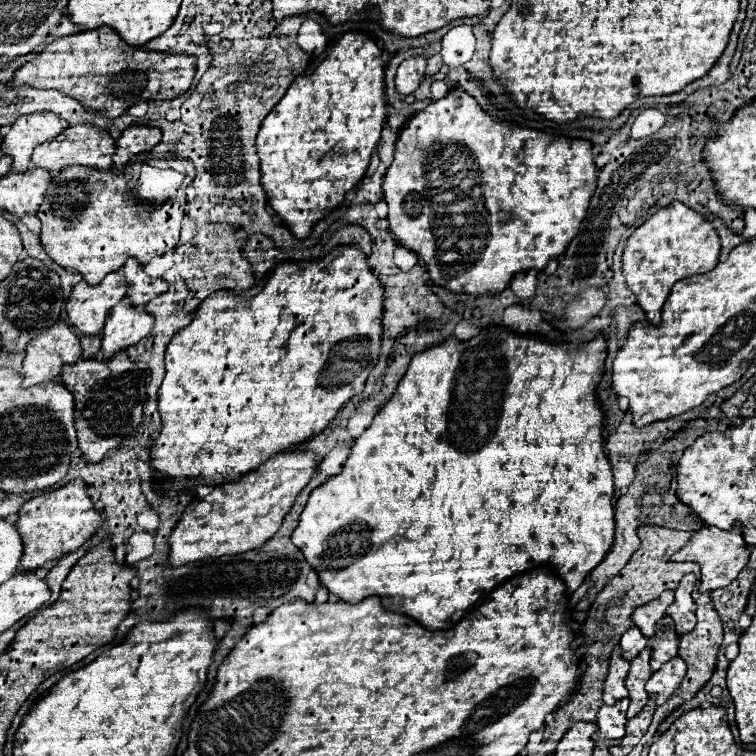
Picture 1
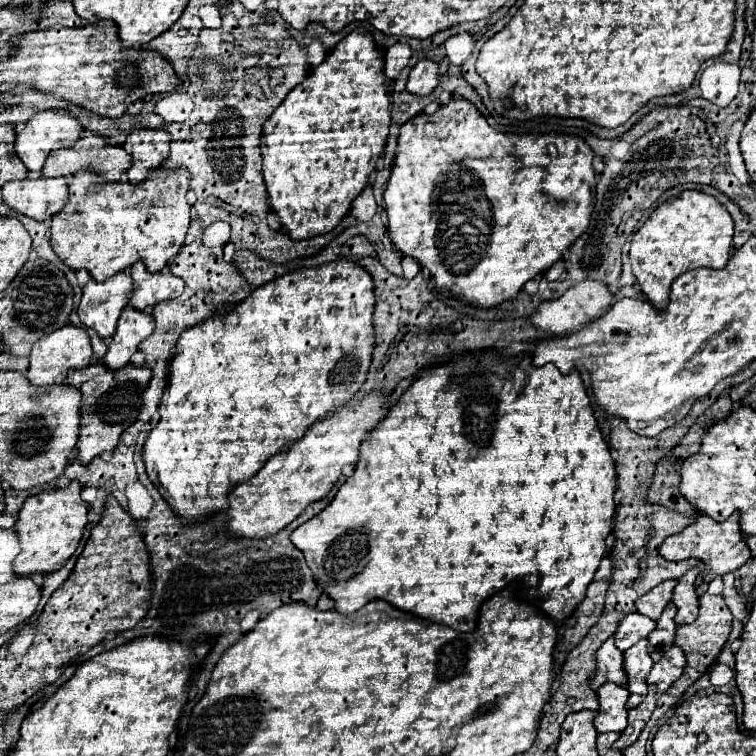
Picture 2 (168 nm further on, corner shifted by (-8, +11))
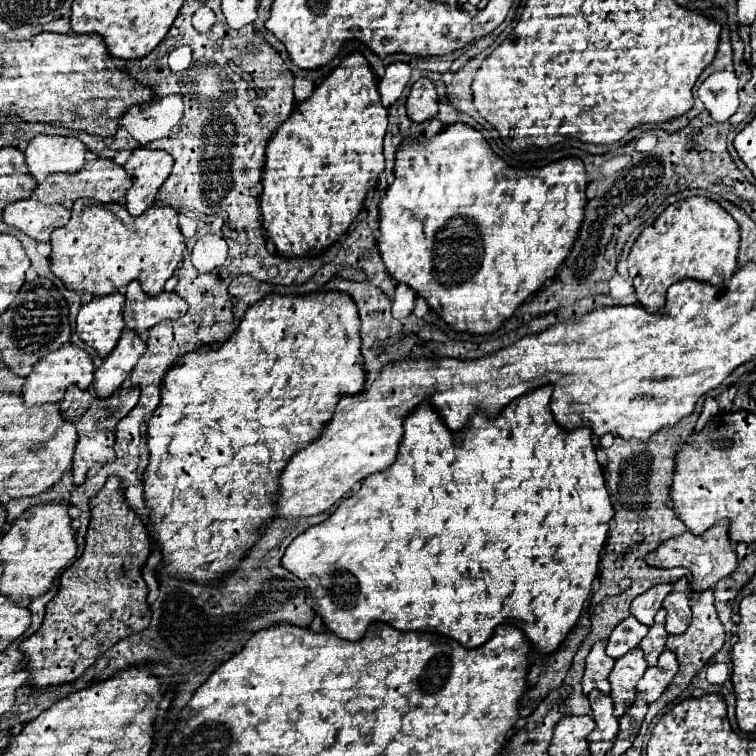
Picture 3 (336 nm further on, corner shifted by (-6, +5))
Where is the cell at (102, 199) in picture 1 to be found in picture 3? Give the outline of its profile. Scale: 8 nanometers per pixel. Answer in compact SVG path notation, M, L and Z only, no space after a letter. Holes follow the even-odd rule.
M86 205L82 213L72 215L66 227L52 231L52 255L50 271L62 279L62 283L72 291L88 291L96 297L110 295L126 287L130 281L140 281L146 295L158 295L164 291L164 283L172 277L176 265L182 261L186 241L178 229L178 213L172 207L148 207L144 215L132 217L122 205Z

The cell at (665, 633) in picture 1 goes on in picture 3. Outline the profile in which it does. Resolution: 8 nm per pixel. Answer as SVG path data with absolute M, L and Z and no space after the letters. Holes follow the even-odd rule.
M660 609L656 613L656 617L654 617L654 625L650 627L648 635L638 645L644 651L644 657L646 657L648 667L652 667L652 665L658 663L658 657L664 651L664 645L666 645L668 633L664 629L664 617L666 617L666 609Z

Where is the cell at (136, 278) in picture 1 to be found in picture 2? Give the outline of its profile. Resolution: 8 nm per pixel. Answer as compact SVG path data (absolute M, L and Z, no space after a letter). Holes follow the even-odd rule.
M136 261L132 265L132 279L134 279L134 291L130 305L134 309L154 307L156 303L174 299L184 291L184 281L180 277L150 273L142 261Z

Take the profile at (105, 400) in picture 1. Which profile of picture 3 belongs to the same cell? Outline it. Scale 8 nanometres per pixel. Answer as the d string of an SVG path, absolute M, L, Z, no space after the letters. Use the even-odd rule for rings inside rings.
M70 387L64 395L64 401L60 403L60 411L66 417L66 421L76 425L78 431L78 443L76 443L76 453L74 453L74 463L72 463L72 475L74 475L74 485L82 485L86 479L86 471L96 463L108 463L116 459L114 453L114 431L116 425L122 417L126 417L134 405L138 403L140 397L140 389L132 389L132 391L118 391L116 395L112 395L106 401L100 399L92 399L86 391L78 389L78 387ZM90 399L90 401L88 401Z

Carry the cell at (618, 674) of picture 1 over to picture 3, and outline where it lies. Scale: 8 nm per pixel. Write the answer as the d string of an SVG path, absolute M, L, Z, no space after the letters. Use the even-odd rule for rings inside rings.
M600 641L592 647L586 657L586 671L584 671L584 693L588 695L592 689L600 689L604 695L610 695L608 675L614 667L614 659L606 655L606 641Z

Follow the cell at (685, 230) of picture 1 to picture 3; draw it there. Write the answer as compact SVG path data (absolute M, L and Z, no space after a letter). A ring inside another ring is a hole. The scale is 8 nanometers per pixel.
M688 197L678 205L670 205L652 225L636 239L628 255L628 271L634 281L638 303L656 313L666 303L666 291L682 279L696 279L710 285L728 281L736 271L740 249L740 229L726 209L708 197Z

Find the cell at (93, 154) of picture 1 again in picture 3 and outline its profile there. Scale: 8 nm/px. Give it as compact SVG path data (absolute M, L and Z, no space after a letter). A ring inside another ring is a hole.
M92 159L86 163L86 167L82 171L78 171L76 175L64 175L64 173L54 173L50 175L44 183L40 183L36 187L36 199L40 203L48 203L48 205L64 205L68 211L72 209L76 199L96 199L98 203L124 203L124 195L130 187L132 179L128 179L124 167L116 165L112 159Z

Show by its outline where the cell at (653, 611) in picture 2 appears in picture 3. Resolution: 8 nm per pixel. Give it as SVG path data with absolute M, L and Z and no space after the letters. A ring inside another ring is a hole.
M656 585L652 589L648 589L646 593L638 595L634 601L632 601L632 607L630 607L630 613L644 625L652 625L654 623L654 615L656 611L662 607L662 601L664 597L672 591L672 585Z

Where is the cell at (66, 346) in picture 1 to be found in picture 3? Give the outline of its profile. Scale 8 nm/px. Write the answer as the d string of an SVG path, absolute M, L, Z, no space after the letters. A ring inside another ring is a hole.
M68 343L68 345L60 347L58 351L46 355L44 359L40 359L34 365L32 373L26 377L26 383L22 387L22 399L24 399L26 407L38 407L44 403L60 403L70 385L78 385L80 389L88 389L92 379L94 379L94 365L92 365L90 355L84 349Z

